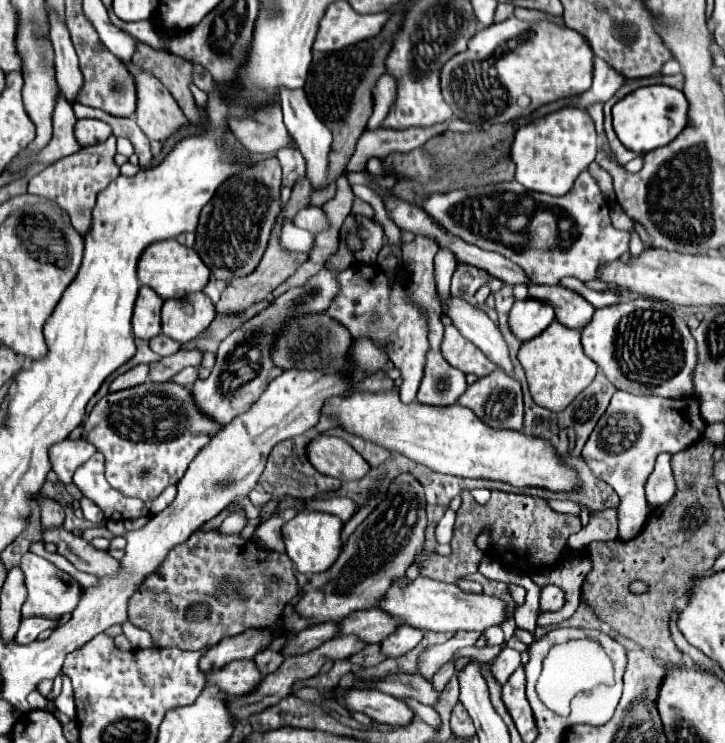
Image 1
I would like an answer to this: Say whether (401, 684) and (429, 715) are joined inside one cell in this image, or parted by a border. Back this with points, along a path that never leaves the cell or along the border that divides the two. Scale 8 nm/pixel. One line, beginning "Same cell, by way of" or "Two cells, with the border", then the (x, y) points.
Two cells, with the border (404, 699), (412, 698), (415, 699), (417, 702), (420, 702), (421, 704), (426, 704), (427, 706), (433, 707)

